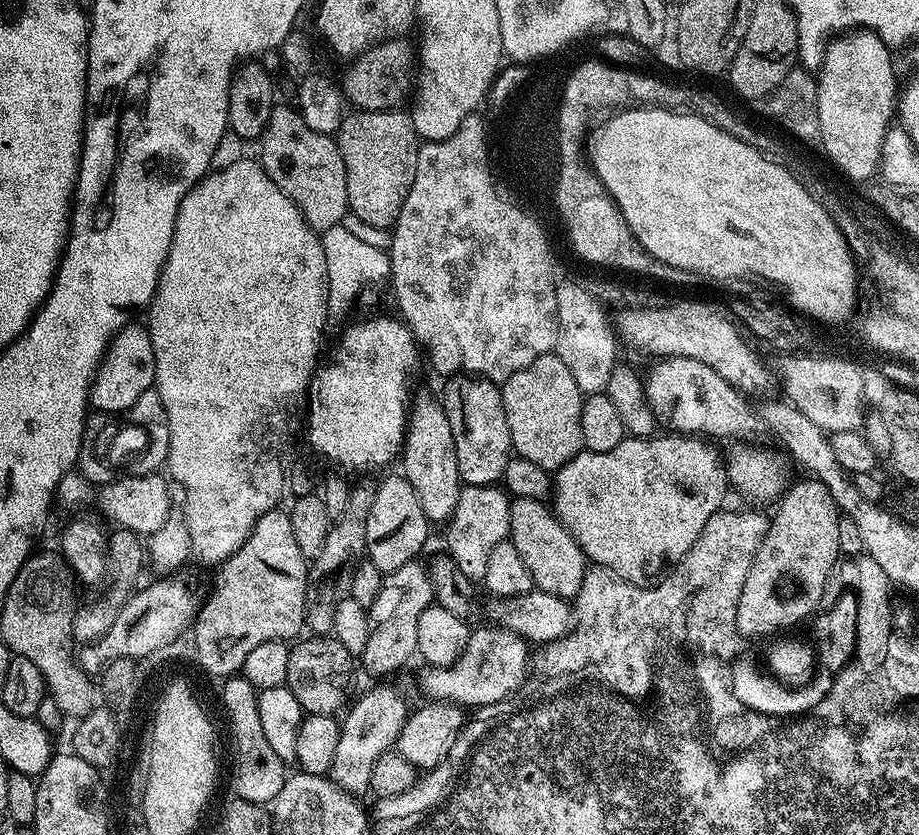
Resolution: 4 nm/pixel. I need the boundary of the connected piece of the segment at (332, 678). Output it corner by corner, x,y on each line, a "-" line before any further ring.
312,634
307,638
309,640
297,639
291,645
286,687
292,691
294,698
298,698
301,709
307,715
336,716
349,703
348,687
352,684
354,657
331,634

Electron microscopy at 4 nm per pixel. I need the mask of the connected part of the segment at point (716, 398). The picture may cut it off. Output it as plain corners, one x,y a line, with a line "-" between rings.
669,356
655,361
644,380
645,396
650,404
657,425
672,434
699,434
712,436
734,436
747,428
757,427
758,416
741,393
726,382
706,362
689,356

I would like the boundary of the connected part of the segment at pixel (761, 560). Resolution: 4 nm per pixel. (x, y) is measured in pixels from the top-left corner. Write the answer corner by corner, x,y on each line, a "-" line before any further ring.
804,478
791,485
788,491
780,497
775,505
776,517
771,517
768,533
765,541
757,555
756,567
745,585
744,597
740,607
740,623
736,625
736,631
744,638
752,638
757,632
768,631
776,628
776,625
792,624
798,616
802,616
820,594
823,588
824,573
830,567
834,567
841,559
842,553
838,546
838,522
841,518
841,511
837,508
830,490
821,480
815,478

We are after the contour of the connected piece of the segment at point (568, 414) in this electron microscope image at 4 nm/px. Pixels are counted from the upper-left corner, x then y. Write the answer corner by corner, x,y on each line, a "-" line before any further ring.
554,354
534,358
534,362
526,366
526,370
518,370
518,374
510,374
510,378
503,381
500,393
515,455
526,458
534,462
534,466
542,466
542,470
554,474
584,448
584,396
578,390
578,382
574,382
574,377
570,374
566,362
562,362
562,358

